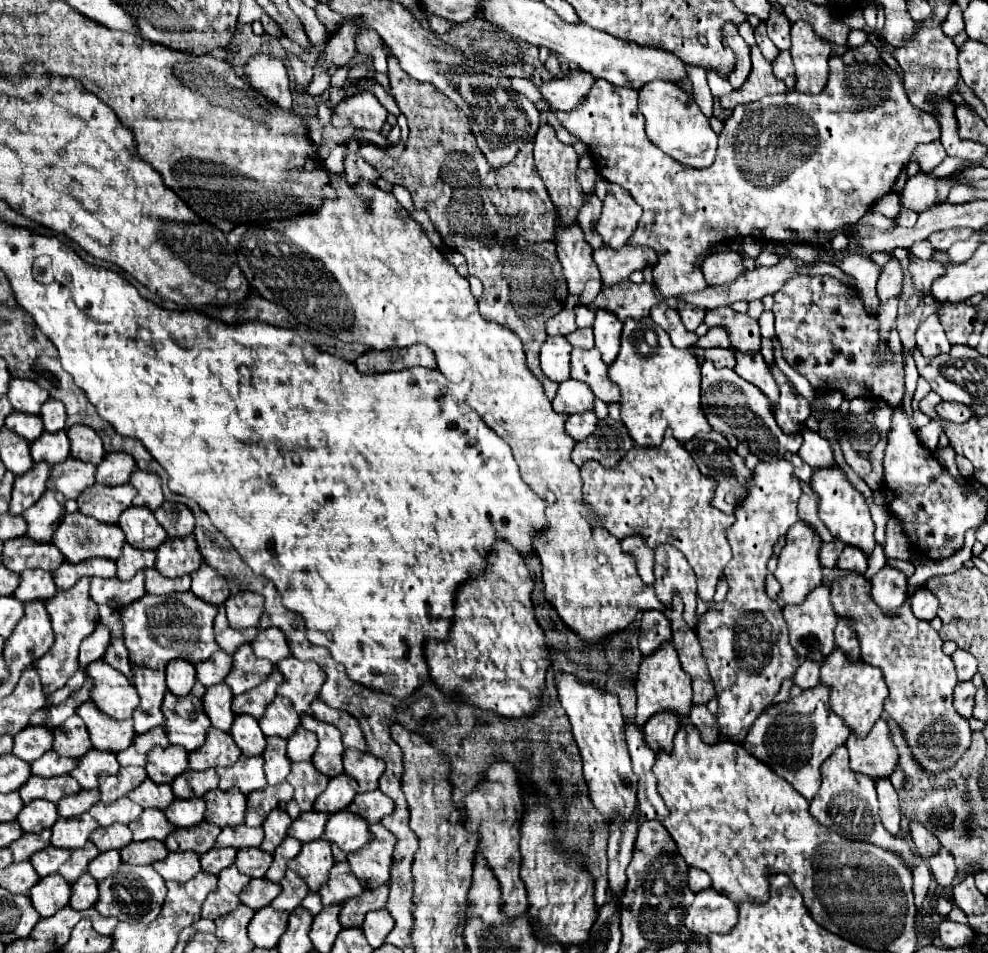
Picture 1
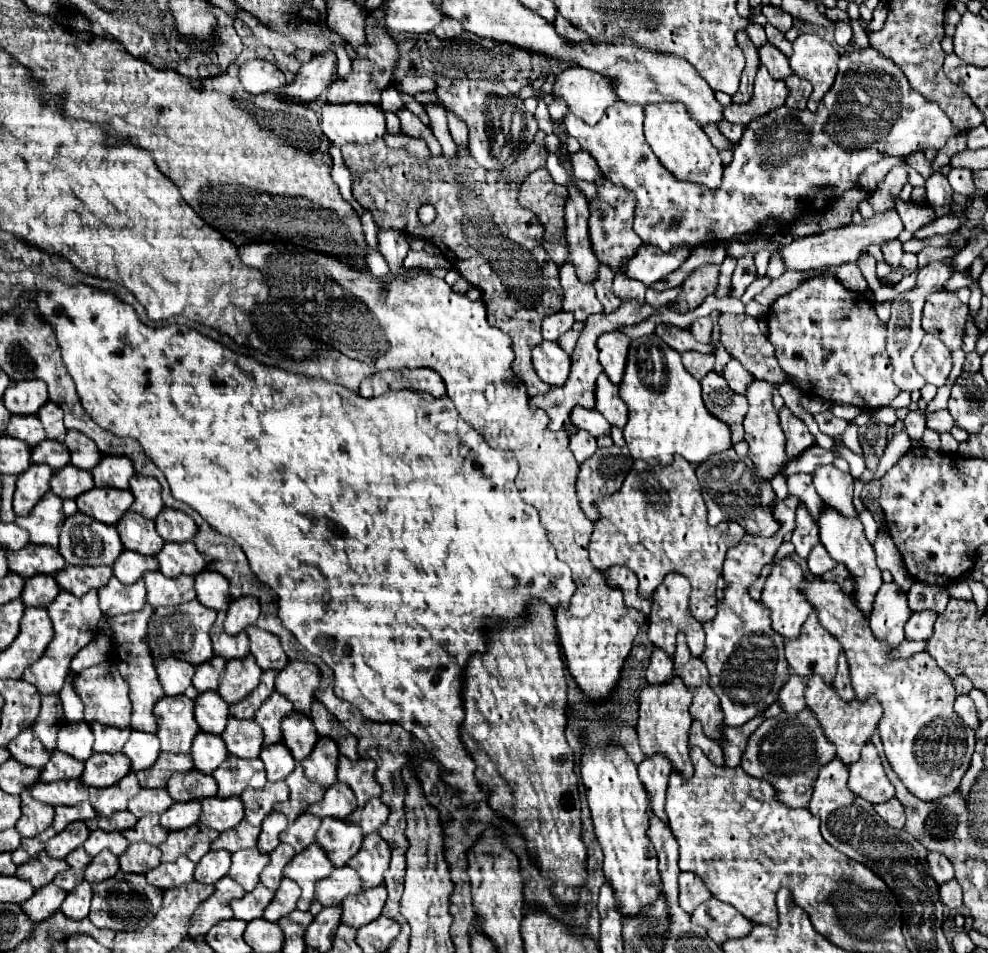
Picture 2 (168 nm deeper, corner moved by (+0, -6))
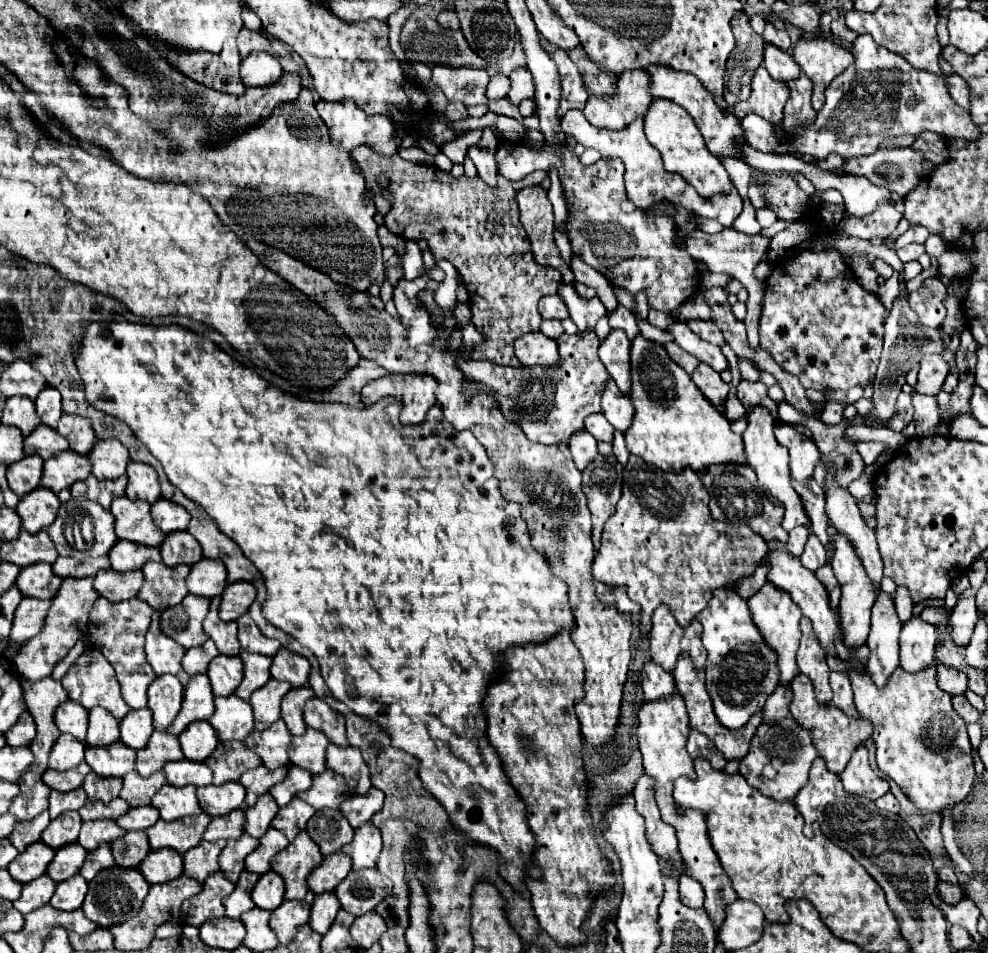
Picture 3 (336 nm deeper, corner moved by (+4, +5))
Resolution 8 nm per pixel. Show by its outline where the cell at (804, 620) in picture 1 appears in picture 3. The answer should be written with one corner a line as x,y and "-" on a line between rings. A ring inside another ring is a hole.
805,616
801,618
801,632
803,636
797,650
797,666
801,674
807,674
807,678
811,680
819,704
829,704
833,694
829,688
829,666
825,662
825,650
821,648
813,632
811,620
807,620

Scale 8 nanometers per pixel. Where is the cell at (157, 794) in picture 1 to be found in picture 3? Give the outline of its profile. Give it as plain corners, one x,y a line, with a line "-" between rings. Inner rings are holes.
159,770
151,776
139,776
139,772
129,772
123,778
123,788
119,792
119,796
123,800
129,802
129,806
145,806
151,804
151,798
155,796
155,792
159,792
159,788
165,784
165,774

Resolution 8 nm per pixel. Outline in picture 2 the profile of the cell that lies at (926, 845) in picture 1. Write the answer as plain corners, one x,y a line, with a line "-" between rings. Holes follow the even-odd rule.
927,851
927,865
931,877
941,885
953,877
951,861
945,855
939,855
939,851

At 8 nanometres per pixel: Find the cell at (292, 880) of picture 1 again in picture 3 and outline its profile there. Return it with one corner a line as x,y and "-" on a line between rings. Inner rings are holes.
267,872
267,874
259,876
251,898
253,898
255,906
259,906
263,910
275,910
283,902
283,894
285,894
285,884
283,884
281,876
275,872

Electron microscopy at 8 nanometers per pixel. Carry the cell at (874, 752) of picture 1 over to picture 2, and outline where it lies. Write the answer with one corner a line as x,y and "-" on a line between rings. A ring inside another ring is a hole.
871,741
863,747
861,759
849,767
849,789
869,803
883,803
895,795
895,787
887,779
879,753

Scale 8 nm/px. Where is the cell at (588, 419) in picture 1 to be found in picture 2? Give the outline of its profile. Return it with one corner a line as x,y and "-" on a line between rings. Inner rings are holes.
579,429
575,435
569,437
569,449
573,451
577,463
583,463
589,455
595,453
595,449
597,449
597,439
591,437
587,431

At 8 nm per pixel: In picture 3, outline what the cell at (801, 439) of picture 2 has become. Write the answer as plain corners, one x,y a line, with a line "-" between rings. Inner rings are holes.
781,424
775,426
775,438
781,446
789,450
791,456
791,474
799,484
809,484
813,478
813,470
821,460
817,446
811,438
799,434
793,426

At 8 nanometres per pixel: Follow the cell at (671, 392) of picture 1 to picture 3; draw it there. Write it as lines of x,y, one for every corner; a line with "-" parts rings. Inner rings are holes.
637,336
631,346
631,402
635,404
635,418
631,428
625,432
627,440
627,450
645,462
657,466
659,470
665,472
681,472
685,468
691,468
697,474
705,474
709,466
719,466
719,464
747,464
743,456
743,440
739,434
731,432
731,424
725,416
721,416
713,404
709,404
707,398
695,388
691,382
689,374
679,368
665,348
661,344
649,342
643,336

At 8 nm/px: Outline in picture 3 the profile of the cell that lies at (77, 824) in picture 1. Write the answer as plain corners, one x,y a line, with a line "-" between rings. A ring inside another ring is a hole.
63,812
59,818
51,820
51,824
43,830
41,840
51,846
53,850
71,844
77,840
81,830
81,816
79,812

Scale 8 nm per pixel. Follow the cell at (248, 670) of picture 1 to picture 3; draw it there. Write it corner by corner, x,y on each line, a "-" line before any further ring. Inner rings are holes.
215,656
209,662
207,676
211,680
211,688
215,696
229,696
235,692
237,684
243,680
243,662
239,656

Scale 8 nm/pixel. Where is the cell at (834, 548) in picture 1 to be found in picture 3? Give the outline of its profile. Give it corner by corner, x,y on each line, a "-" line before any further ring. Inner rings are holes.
809,534
809,540
805,544
805,552
801,554
801,562
807,570
815,572
825,564
825,546
819,542
815,534

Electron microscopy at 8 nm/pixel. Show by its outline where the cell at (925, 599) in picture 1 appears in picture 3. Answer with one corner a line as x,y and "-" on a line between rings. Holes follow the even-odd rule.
919,616
905,622
901,630
901,668
919,672
935,664
935,628

